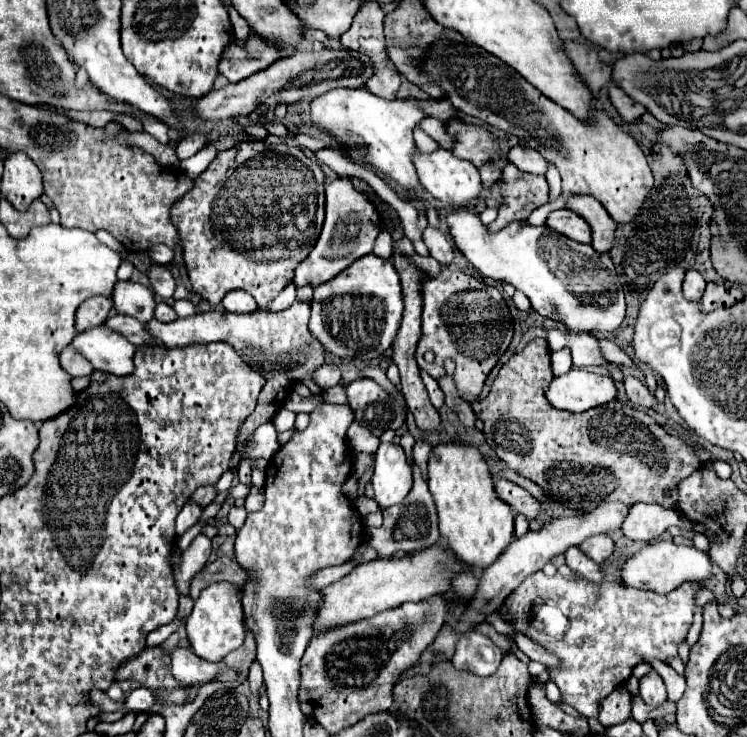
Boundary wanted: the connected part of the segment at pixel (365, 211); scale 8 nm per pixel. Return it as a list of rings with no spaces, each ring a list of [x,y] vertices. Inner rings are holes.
[[[339,177],[331,181],[325,187],[325,195],[327,195],[327,215],[325,215],[323,231],[313,251],[309,253],[309,257],[301,261],[299,267],[295,269],[293,283],[297,289],[307,287],[307,285],[317,287],[333,279],[343,269],[347,269],[355,259],[371,253],[375,239],[381,231],[381,215],[377,213],[375,205],[361,191],[357,191],[349,179]],[[331,259],[339,259],[339,261],[331,261]]]

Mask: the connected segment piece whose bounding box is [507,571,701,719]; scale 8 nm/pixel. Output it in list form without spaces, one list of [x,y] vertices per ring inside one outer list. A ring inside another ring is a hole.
[[[537,571],[531,577],[527,577],[507,597],[507,609],[511,611],[515,629],[519,629],[523,635],[527,635],[531,641],[535,641],[537,645],[541,645],[545,651],[549,651],[559,659],[557,667],[549,667],[549,677],[559,687],[563,701],[575,707],[579,715],[595,719],[599,715],[599,705],[603,697],[607,697],[613,689],[625,683],[631,677],[635,665],[645,663],[647,659],[659,659],[665,663],[667,659],[679,655],[677,653],[679,645],[685,639],[695,617],[697,609],[695,595],[699,589],[701,589],[699,583],[683,583],[667,595],[659,595],[655,591],[627,587],[625,583],[615,583],[611,579],[605,579],[603,583],[593,583],[581,575],[565,579],[561,575],[545,577],[541,571]],[[555,611],[559,615],[557,633],[555,633]]]

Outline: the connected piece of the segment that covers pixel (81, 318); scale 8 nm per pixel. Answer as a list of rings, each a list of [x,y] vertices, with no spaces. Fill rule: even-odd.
[[[95,295],[85,299],[79,309],[77,309],[77,317],[75,317],[75,329],[77,331],[87,331],[91,327],[103,325],[103,321],[107,319],[109,309],[113,307],[113,299],[111,297],[103,297],[103,295]]]

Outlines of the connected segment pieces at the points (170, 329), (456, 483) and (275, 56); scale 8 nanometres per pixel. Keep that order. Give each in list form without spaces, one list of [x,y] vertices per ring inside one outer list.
[[[295,301],[289,309],[281,313],[267,313],[267,311],[255,311],[251,315],[235,315],[235,313],[223,313],[221,311],[207,311],[207,313],[195,313],[189,317],[177,317],[171,323],[161,323],[157,319],[151,319],[145,323],[145,329],[159,339],[165,347],[183,347],[193,343],[213,343],[213,341],[225,341],[231,343],[237,353],[251,365],[253,369],[261,371],[267,379],[265,389],[259,395],[255,411],[241,423],[237,433],[237,451],[231,457],[231,471],[237,473],[237,465],[241,459],[239,449],[247,443],[249,435],[263,423],[269,423],[271,417],[281,409],[285,385],[291,385],[293,379],[307,381],[307,373],[323,365],[323,347],[315,337],[311,337],[307,329],[309,321],[309,303]]]
[[[437,445],[429,457],[429,491],[437,505],[439,517],[439,533],[447,539],[447,547],[451,553],[465,565],[473,569],[489,567],[513,541],[513,511],[501,501],[493,491],[493,479],[487,463],[475,447],[465,445]]]
[[[249,31],[249,37],[243,45],[233,39],[219,61],[219,73],[229,79],[229,83],[243,81],[253,73],[259,73],[273,65],[275,61],[287,57],[285,45],[279,39],[263,37],[255,31]]]

